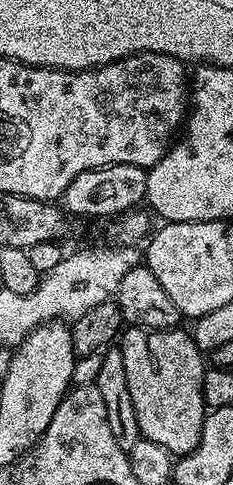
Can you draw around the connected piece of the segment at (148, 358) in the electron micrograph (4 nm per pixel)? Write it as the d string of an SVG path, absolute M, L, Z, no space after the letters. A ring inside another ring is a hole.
M129 326L119 340L141 435L151 442L159 442L159 446L167 446L177 458L199 446L207 411L203 398L207 360L199 346L195 346L192 335L181 331L180 327L151 332L148 328Z

